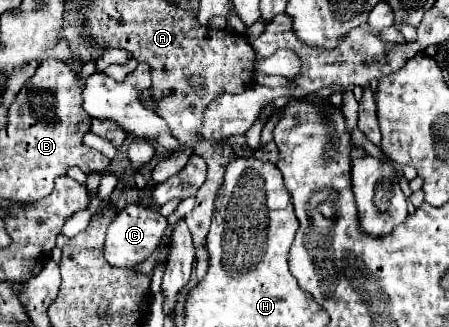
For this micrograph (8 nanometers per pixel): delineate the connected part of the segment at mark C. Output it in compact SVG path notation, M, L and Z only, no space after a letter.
M139 203L133 205L125 205L113 219L113 223L107 229L107 241L105 241L105 259L109 265L113 267L121 267L121 269L131 269L137 263L145 261L145 257L149 257L155 247L161 241L161 235L167 227L167 219L155 211L155 209L145 209Z

